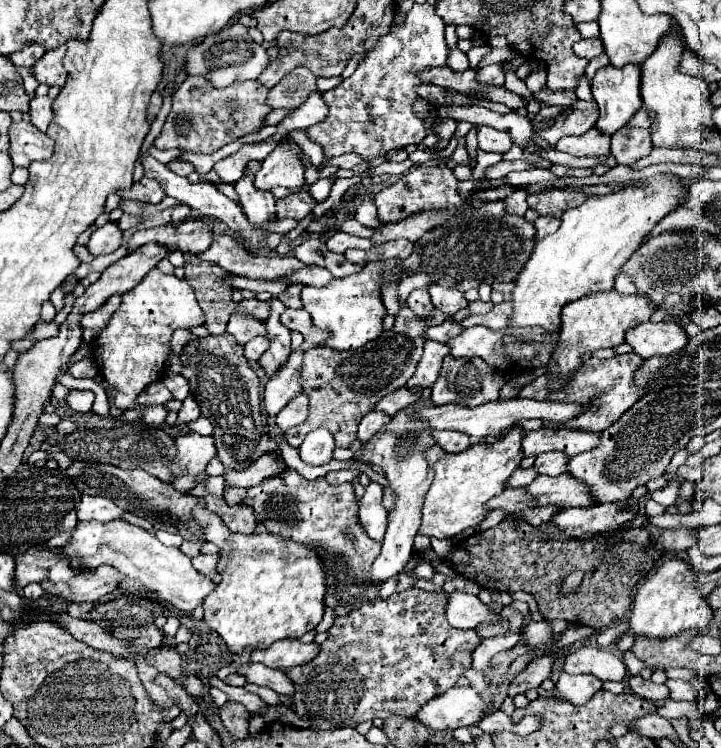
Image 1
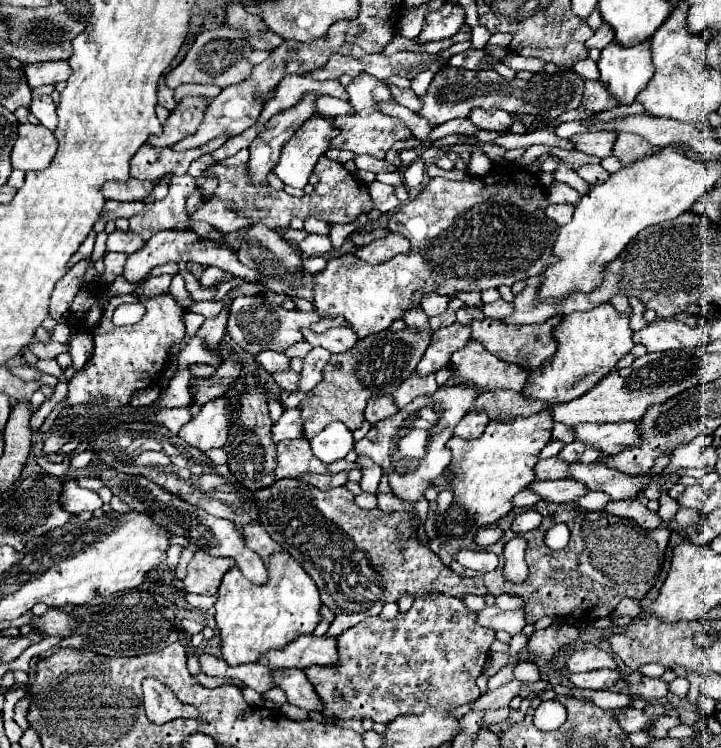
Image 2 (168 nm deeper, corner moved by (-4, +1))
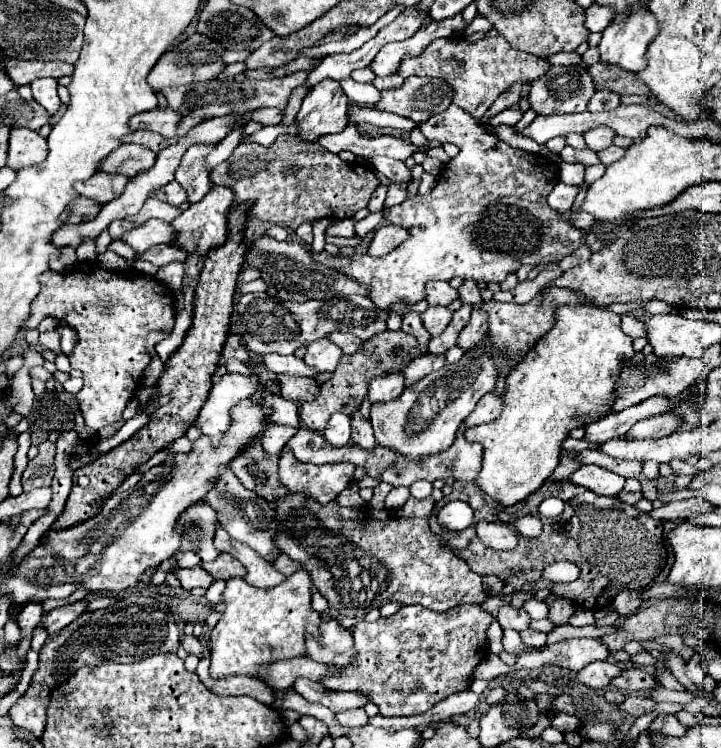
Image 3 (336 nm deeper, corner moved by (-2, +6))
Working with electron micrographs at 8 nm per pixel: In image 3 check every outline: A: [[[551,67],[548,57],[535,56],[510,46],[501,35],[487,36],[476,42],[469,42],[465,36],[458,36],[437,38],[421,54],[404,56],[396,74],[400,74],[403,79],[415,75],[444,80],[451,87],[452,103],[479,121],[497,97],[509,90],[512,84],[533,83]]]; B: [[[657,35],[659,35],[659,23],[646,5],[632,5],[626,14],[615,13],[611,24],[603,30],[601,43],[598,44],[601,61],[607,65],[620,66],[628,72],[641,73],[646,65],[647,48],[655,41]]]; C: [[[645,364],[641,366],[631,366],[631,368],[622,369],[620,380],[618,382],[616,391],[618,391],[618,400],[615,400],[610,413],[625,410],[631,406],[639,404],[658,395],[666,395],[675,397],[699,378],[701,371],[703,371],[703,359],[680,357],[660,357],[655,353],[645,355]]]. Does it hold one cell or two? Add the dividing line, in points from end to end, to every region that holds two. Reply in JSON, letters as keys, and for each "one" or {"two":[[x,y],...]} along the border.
{"A":"one","B":"one","C":"one"}

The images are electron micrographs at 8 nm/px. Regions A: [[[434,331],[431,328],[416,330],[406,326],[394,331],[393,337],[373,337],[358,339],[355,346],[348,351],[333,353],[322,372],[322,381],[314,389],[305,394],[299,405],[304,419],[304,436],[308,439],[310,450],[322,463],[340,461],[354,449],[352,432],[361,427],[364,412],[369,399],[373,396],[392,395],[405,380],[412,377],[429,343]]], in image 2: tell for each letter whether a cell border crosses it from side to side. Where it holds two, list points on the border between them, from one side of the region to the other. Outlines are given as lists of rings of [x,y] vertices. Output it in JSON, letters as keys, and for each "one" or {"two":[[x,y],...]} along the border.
{"A":{"two":[[351,432],[339,420],[334,420],[308,440]]}}

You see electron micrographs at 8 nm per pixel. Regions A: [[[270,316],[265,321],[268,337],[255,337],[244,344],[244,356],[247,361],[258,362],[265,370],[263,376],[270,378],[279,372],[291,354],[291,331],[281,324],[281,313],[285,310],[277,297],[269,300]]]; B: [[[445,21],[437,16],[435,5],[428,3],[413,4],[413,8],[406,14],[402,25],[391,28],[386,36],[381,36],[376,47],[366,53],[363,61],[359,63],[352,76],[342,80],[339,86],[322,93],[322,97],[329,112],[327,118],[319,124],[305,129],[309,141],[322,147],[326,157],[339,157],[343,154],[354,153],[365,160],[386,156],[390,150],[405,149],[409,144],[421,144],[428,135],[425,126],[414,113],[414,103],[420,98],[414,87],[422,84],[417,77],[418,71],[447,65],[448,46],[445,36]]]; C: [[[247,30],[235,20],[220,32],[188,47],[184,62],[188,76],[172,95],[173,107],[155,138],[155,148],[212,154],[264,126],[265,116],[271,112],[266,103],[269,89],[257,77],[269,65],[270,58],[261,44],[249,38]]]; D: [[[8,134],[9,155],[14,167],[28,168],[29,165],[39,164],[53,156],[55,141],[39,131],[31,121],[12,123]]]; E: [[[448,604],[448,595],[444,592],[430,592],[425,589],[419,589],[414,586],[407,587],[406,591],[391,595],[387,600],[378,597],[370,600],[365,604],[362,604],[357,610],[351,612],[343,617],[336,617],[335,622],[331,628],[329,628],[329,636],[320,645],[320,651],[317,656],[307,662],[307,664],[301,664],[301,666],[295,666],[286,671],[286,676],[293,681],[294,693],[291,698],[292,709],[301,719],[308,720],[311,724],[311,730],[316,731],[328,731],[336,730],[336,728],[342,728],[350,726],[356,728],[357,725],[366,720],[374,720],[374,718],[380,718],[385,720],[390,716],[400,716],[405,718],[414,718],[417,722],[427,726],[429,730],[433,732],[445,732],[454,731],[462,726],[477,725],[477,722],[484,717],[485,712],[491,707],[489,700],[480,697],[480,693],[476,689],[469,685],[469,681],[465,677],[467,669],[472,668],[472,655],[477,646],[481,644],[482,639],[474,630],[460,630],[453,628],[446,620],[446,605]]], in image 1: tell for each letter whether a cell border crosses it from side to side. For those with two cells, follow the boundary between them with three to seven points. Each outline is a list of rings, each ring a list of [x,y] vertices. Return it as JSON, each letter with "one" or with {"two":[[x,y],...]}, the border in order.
{"A":{"two":[[268,336],[269,347],[259,357],[258,361]]},"B":"one","C":{"two":[[188,75],[202,75],[217,88],[225,87],[236,80],[256,80]]},"D":"one","E":{"two":[[468,685],[454,686],[432,697],[414,717]]}}

